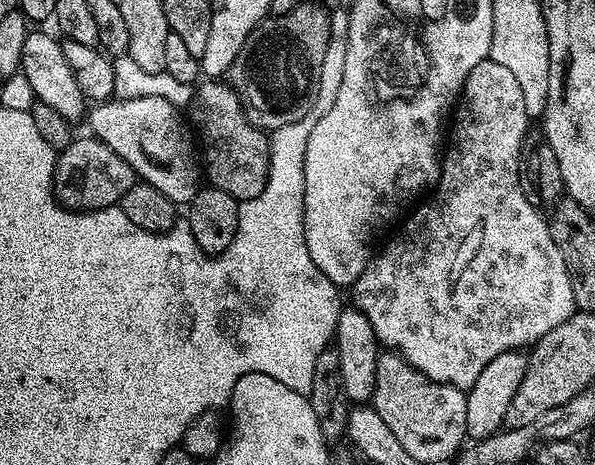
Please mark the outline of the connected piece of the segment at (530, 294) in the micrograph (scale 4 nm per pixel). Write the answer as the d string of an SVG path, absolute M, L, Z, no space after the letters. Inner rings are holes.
M487 58L484 62L480 62L472 70L472 74L468 74L462 87L461 97L453 109L452 123L448 128L448 143L445 145L442 158L442 177L429 197L431 200L427 199L425 202L419 203L405 217L406 225L387 242L386 249L379 256L377 253L371 259L364 274L360 274L360 278L352 285L353 307L360 309L368 318L368 322L372 322L372 330L376 330L379 345L403 356L407 364L411 364L413 368L420 370L428 378L441 384L450 384L453 388L469 390L472 382L476 382L476 378L480 378L480 370L484 370L484 366L488 366L488 362L492 362L492 358L496 358L496 354L529 349L537 344L540 338L544 338L544 334L548 334L548 330L556 330L556 326L560 326L560 322L568 322L568 318L573 316L576 311L568 266L564 266L564 254L560 254L560 250L552 238L547 217L535 208L532 202L528 202L528 198L520 186L518 170L522 162L522 149L528 140L526 127L529 124L532 124L532 117L524 110L524 94L513 74L495 60Z

